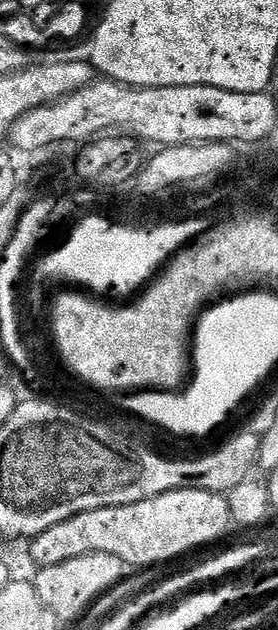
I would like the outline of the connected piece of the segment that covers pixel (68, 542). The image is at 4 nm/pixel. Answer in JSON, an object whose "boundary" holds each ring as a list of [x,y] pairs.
{"boundary":[[[181,489],[161,493],[157,497],[149,497],[145,501],[137,501],[133,505],[117,505],[109,509],[89,509],[85,513],[77,513],[77,517],[69,517],[69,521],[60,521],[45,529],[45,533],[36,535],[30,540],[31,559],[36,568],[61,565],[73,557],[92,555],[93,553],[109,553],[109,557],[119,557],[128,568],[151,567],[154,563],[167,563],[186,551],[195,551],[206,543],[215,543],[232,526],[231,507],[227,495],[218,495],[212,491],[201,489]]]}

